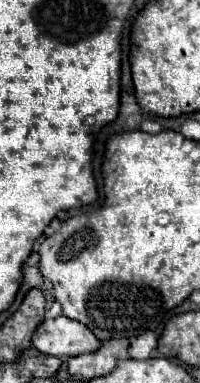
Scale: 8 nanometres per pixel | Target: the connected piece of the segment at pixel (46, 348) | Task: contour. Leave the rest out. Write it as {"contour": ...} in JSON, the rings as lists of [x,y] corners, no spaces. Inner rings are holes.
{"contour":[[[66,316],[46,318],[32,336],[34,348],[42,354],[50,356],[78,356],[96,352],[100,348],[100,340],[80,322],[74,322]]]}

